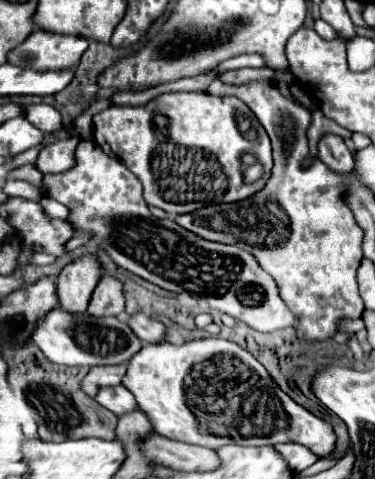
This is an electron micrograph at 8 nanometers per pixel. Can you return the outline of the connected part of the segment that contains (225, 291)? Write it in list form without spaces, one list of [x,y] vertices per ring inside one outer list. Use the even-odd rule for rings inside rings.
[[[82,140],[76,154],[78,164],[72,170],[44,176],[48,196],[66,204],[72,210],[68,222],[76,230],[88,230],[92,236],[98,236],[102,240],[100,246],[120,268],[164,290],[176,294],[188,292],[200,304],[206,302],[210,308],[230,314],[260,332],[296,326],[298,318],[282,302],[274,278],[254,262],[248,250],[204,240],[170,218],[154,218],[142,198],[140,180],[118,158],[104,154],[94,142]]]

